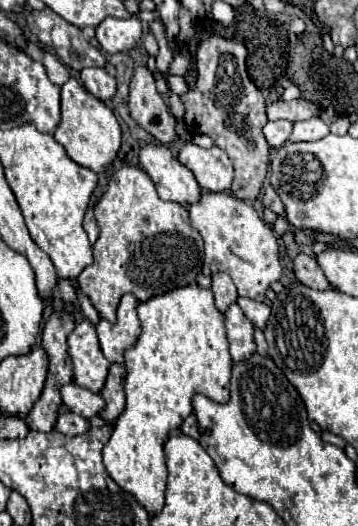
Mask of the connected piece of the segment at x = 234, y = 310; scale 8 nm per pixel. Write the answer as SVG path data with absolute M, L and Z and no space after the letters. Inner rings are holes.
M232 303L232 307L224 313L224 317L226 317L226 333L230 341L232 361L240 363L250 359L256 353L252 323L244 317L244 313L236 303Z

